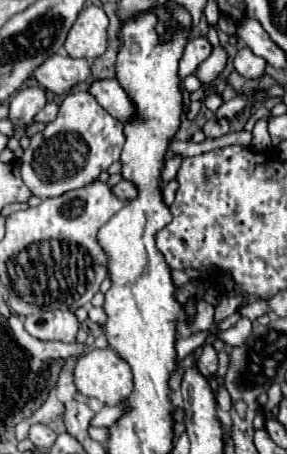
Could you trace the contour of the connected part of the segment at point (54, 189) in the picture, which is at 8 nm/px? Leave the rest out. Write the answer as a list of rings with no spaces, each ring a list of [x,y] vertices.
[[[89,91],[69,93],[55,121],[31,137],[31,145],[19,157],[21,177],[39,199],[59,197],[67,191],[81,189],[99,179],[101,171],[119,161],[125,143],[123,125],[113,119]]]

